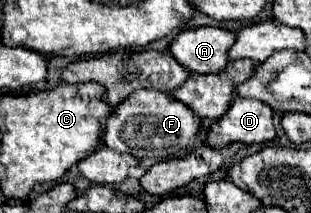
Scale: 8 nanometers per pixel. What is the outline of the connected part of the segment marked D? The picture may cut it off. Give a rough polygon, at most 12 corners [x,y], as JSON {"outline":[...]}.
{"outline":[[236,98],[208,132],[208,146],[276,138],[272,108]]}

